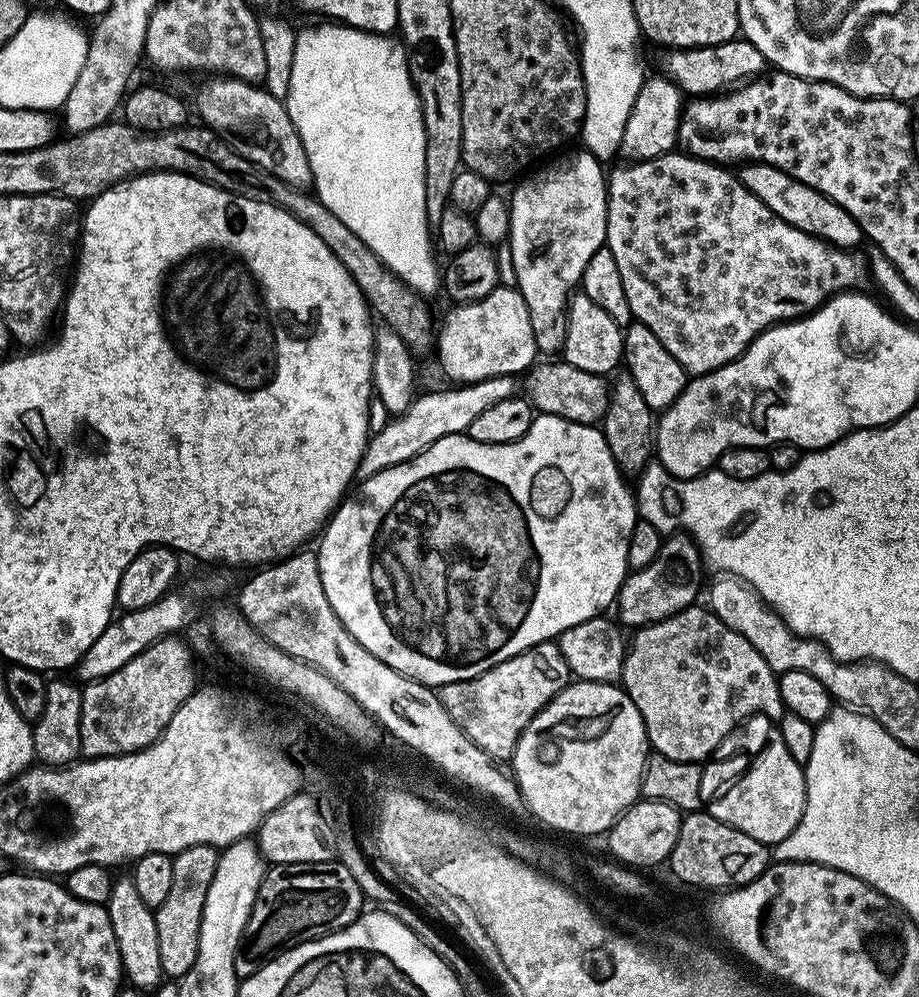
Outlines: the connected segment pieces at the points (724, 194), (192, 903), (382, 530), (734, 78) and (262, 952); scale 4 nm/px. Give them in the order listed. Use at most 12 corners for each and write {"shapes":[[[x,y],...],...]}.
{"shapes":[[[680,150],[608,182],[633,317],[689,374],[869,279]],[[217,849],[172,856],[174,883],[155,909],[165,977],[198,958]],[[537,415],[361,479],[316,557],[436,690],[615,605],[638,501]],[[749,40],[677,48],[663,71],[692,98],[763,73]],[[335,859],[264,873],[237,977],[353,924],[366,897]]]}

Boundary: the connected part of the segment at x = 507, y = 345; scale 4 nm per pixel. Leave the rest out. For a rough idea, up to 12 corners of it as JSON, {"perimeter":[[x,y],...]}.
{"perimeter":[[497,286],[441,324],[445,381],[524,374],[538,349],[526,302]]}

